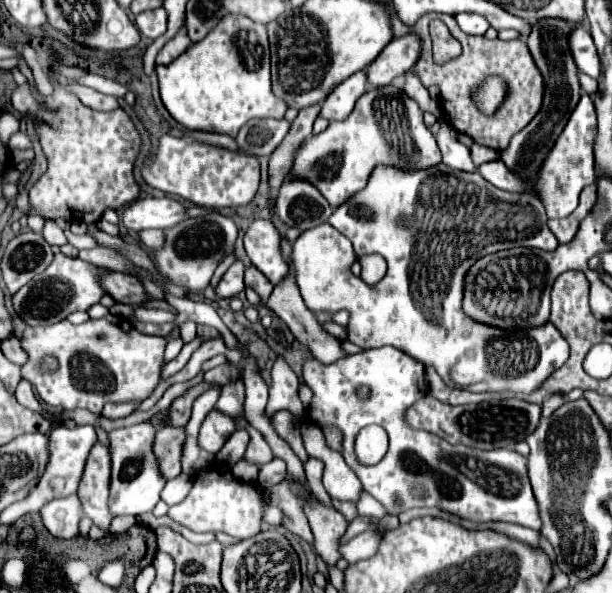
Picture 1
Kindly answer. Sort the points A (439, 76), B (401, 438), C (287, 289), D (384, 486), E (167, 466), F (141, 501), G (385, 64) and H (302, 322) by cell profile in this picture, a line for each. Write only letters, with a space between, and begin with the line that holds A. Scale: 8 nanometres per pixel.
A
B D
C H
E
F
G

